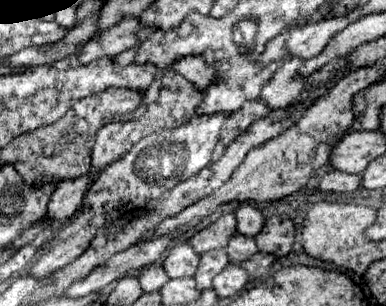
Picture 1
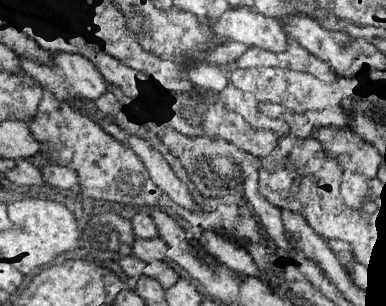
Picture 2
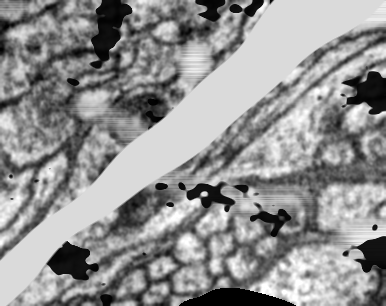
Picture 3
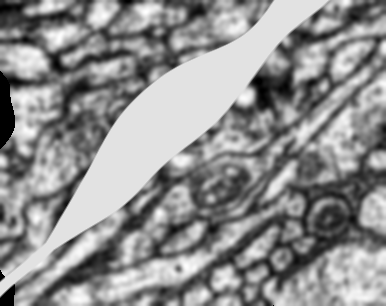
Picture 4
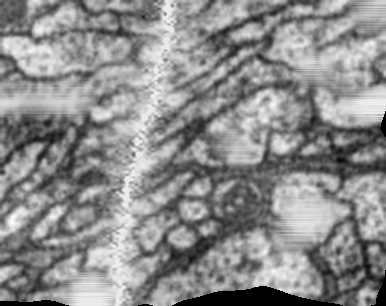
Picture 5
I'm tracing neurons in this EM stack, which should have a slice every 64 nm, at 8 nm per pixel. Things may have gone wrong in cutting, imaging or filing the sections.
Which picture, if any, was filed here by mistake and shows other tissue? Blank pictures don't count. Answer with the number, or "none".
none

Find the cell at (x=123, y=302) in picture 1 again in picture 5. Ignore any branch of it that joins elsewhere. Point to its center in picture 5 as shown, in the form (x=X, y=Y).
(x=68, y=269)

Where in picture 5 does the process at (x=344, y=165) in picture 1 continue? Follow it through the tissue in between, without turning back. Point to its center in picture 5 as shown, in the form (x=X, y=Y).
(x=343, y=113)

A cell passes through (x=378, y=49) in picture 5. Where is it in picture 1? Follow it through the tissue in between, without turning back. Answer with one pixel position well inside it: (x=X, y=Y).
(x=368, y=104)

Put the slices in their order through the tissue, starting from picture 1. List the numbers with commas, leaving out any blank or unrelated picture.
1, 3, 4, 2, 5

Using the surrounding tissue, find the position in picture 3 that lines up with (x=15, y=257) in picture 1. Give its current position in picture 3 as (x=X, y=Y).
(x=6, y=231)

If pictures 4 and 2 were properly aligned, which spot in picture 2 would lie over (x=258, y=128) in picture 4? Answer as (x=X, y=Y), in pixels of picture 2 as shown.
(x=187, y=108)

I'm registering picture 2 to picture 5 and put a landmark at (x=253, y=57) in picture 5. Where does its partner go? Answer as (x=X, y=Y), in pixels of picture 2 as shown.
(x=106, y=92)

